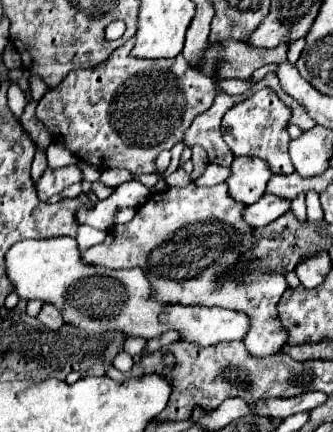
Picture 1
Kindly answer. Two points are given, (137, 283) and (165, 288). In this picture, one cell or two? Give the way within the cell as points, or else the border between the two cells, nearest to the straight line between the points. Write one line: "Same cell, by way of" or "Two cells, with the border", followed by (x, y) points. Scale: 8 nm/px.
Two cells, with the border (87, 263), (93, 266), (112, 268), (113, 270), (141, 268), (147, 280), (151, 283), (152, 297), (161, 304), (217, 307)

